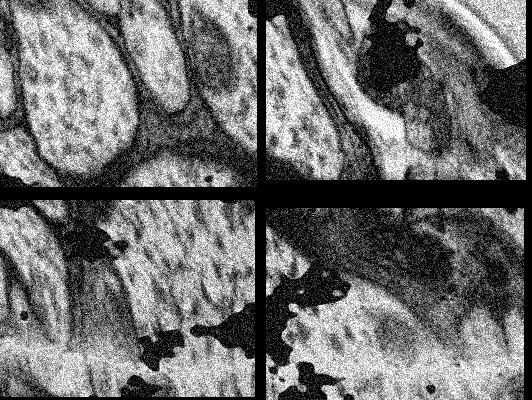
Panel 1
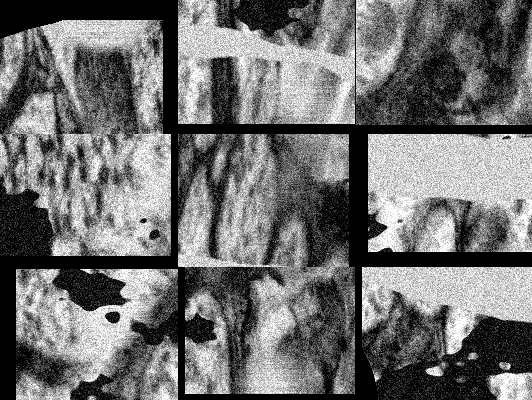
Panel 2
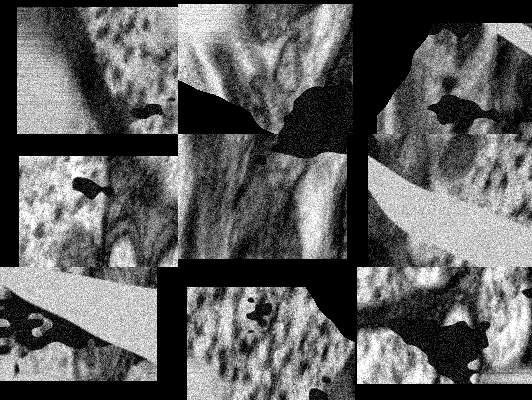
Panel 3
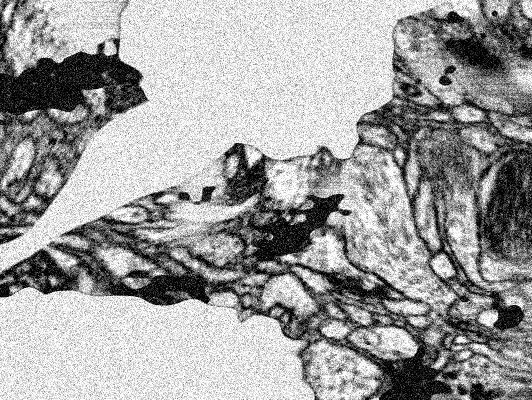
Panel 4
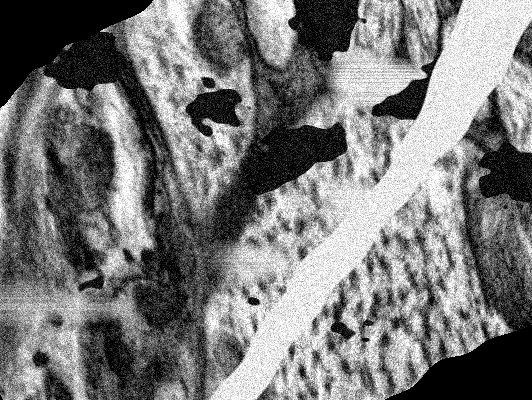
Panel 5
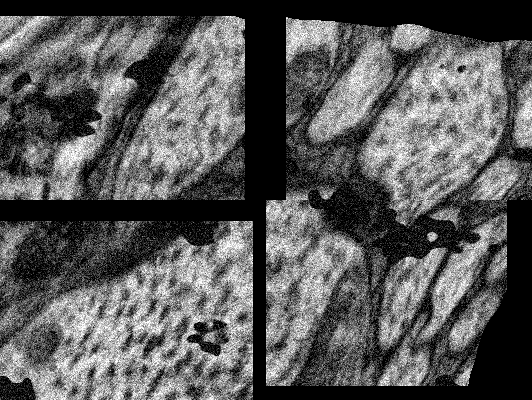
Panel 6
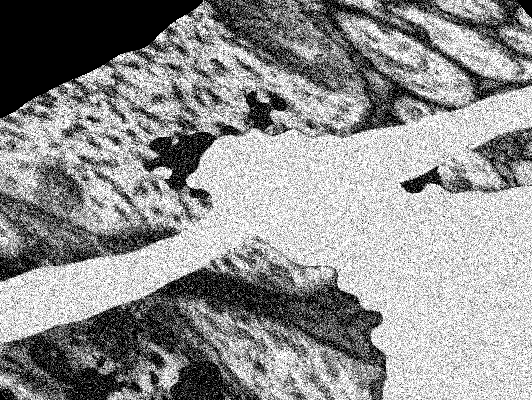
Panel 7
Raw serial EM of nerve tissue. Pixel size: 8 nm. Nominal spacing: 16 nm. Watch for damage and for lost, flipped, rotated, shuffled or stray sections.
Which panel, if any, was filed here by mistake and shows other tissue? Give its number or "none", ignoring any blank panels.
4

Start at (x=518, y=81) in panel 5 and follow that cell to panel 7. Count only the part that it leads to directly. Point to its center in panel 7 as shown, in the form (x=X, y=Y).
(x=425, y=74)

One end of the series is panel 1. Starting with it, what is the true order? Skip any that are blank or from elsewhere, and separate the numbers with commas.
1, 2, 3, 5, 6, 7

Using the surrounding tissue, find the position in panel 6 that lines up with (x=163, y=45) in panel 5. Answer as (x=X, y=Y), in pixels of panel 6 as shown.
(x=222, y=53)

